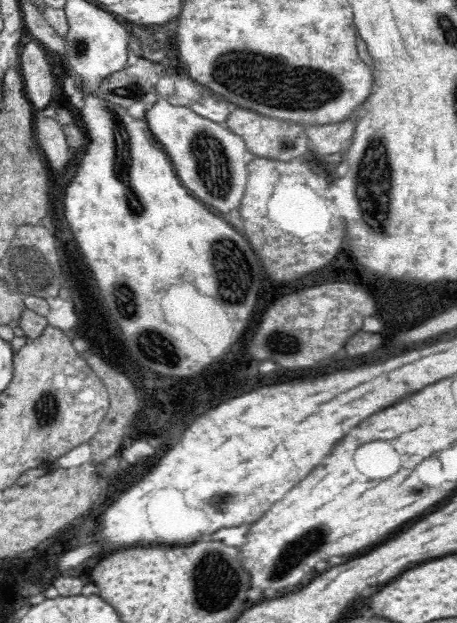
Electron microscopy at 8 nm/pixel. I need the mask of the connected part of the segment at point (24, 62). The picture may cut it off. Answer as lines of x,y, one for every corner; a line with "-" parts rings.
24,40
19,52
25,95
36,111
49,106
54,92
52,66
44,49
42,45

